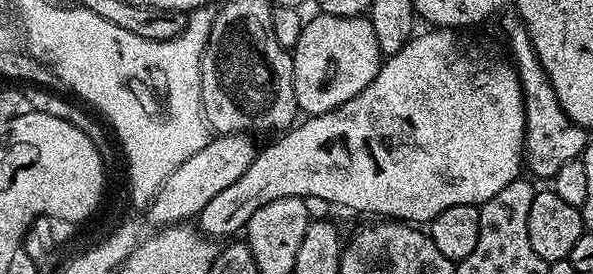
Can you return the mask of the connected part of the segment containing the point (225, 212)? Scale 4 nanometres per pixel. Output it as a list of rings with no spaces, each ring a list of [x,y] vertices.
[[[437,27],[425,31],[411,37],[400,51],[389,54],[376,79],[360,95],[330,113],[307,116],[303,125],[295,124],[275,136],[267,149],[259,148],[252,167],[198,214],[197,228],[211,239],[241,234],[260,207],[285,197],[319,197],[358,213],[375,213],[378,219],[429,223],[448,207],[480,207],[496,191],[519,180],[526,151],[526,112],[513,64],[496,50],[469,41],[461,32]]]

